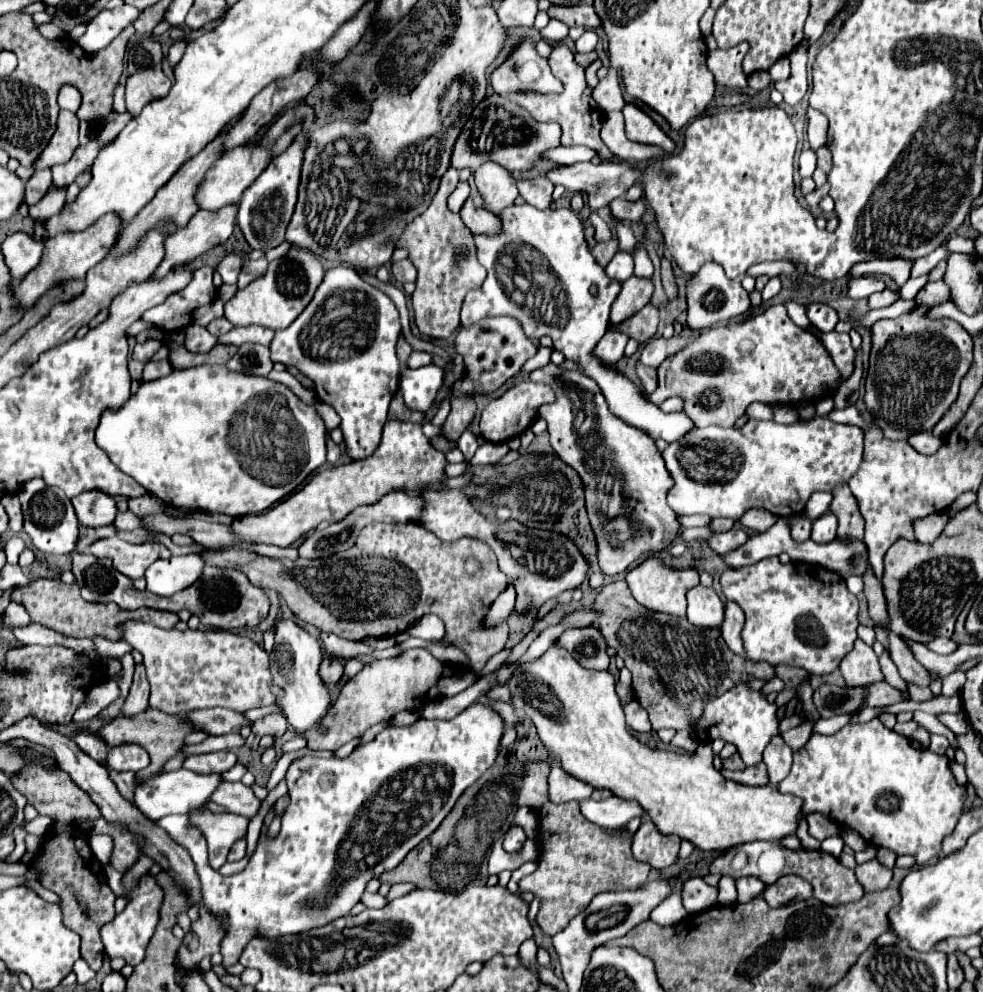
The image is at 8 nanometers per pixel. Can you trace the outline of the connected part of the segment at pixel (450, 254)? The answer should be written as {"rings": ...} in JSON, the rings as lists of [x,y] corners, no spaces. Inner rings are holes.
{"rings":[[[449,169],[441,177],[439,191],[435,193],[431,207],[415,217],[399,237],[397,245],[409,249],[409,259],[417,267],[417,289],[413,293],[415,323],[425,337],[431,339],[449,339],[459,327],[459,311],[467,291],[479,287],[485,279],[485,271],[475,259],[475,245],[471,243],[471,231],[463,225],[459,215],[447,209],[447,197],[459,183],[459,171]]]}

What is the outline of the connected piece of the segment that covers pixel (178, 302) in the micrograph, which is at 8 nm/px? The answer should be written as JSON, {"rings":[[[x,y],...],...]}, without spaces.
{"rings":[[[199,267],[193,273],[193,281],[183,291],[169,295],[165,303],[145,311],[141,319],[167,333],[181,331],[191,323],[193,311],[201,305],[209,305],[215,295],[217,291],[213,289],[213,269]]]}

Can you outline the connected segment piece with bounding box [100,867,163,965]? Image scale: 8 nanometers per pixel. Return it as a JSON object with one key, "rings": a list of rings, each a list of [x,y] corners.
{"rings":[[[105,867],[105,879],[107,879],[111,891],[115,895],[129,895],[127,907],[119,915],[115,915],[115,919],[111,923],[107,923],[107,927],[101,928],[100,935],[103,945],[105,945],[105,953],[109,957],[123,957],[129,965],[137,965],[137,963],[143,961],[147,943],[149,943],[149,939],[155,931],[155,925],[159,921],[159,907],[161,907],[161,901],[163,901],[161,887],[155,883],[153,877],[143,875],[139,885],[131,893],[125,893],[123,887],[121,887],[123,875],[119,875],[117,871],[111,871],[111,867]]]}

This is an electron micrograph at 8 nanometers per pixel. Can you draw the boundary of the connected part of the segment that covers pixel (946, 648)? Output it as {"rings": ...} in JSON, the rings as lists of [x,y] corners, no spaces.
{"rings":[[[935,637],[935,639],[927,641],[925,645],[927,645],[927,649],[931,649],[931,651],[935,651],[939,655],[947,655],[947,653],[951,653],[951,651],[957,649],[957,643],[951,641],[951,639],[947,639],[947,637]]]}

